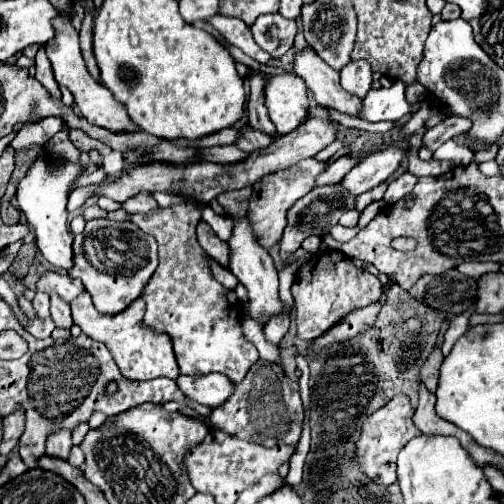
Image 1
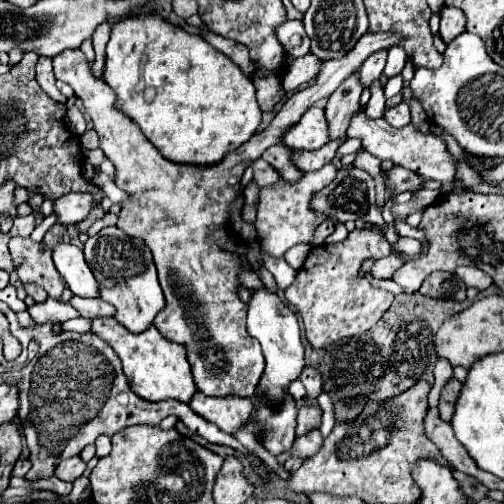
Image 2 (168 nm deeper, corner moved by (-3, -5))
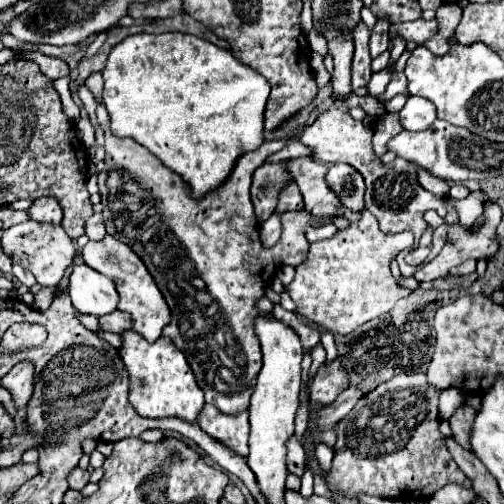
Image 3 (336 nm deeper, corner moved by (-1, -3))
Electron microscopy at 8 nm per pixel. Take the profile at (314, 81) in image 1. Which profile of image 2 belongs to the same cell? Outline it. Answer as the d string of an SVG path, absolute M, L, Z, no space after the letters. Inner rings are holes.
M354 114L352 120L350 120L350 126L348 126L348 132L346 132L350 138L360 138L362 140L362 146L372 152L374 156L378 156L380 160L392 160L394 166L402 166L402 168L408 168L408 170L414 170L416 174L428 178L428 180L436 180L436 182L444 182L444 184L450 184L452 178L456 176L456 168L460 162L468 164L470 168L474 168L476 172L484 168L494 168L502 162L502 158L482 158L482 156L476 156L476 154L470 154L470 152L462 152L462 156L454 156L446 150L444 142L434 136L434 134L422 134L414 124L408 124L406 128L394 128L390 126L384 118L378 118L378 120L368 120L364 114Z

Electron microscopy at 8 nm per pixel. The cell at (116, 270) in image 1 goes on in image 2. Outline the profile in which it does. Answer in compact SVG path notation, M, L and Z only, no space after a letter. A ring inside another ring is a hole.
M122 232L122 240L116 236L90 236L84 244L84 256L100 284L100 296L116 308L116 320L134 334L148 330L154 324L156 314L164 306L162 288L158 284L156 266L152 262L150 248L138 238L130 238Z

